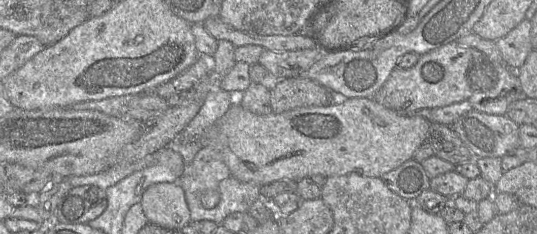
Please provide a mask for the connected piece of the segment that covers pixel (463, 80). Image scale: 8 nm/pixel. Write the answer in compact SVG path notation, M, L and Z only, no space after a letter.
M451 42L420 56L419 61L409 69L396 67L382 86L385 107L400 114L414 114L422 109L433 109L466 101L471 96L468 71L473 54L467 48Z

